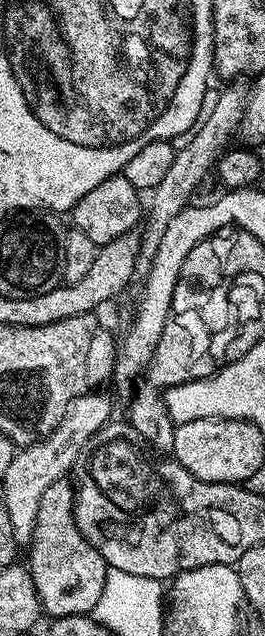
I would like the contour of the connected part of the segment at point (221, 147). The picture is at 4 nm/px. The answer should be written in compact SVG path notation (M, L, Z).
M231 82L226 85L227 89L222 89L217 98L217 106L213 106L213 114L209 118L201 121L195 128L195 137L185 150L175 153L170 169L165 173L165 178L157 182L157 186L150 189L151 213L146 213L145 227L142 229L142 240L140 242L140 252L136 256L135 276L146 278L149 270L153 266L153 258L157 258L157 246L161 246L161 234L165 234L169 222L181 214L181 210L188 207L191 195L199 188L199 183L214 169L219 157L228 149L231 135L236 135L239 123L243 117L243 111L247 105L248 85L243 82Z

